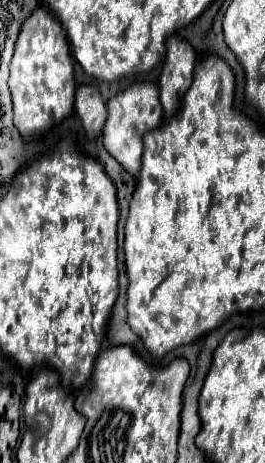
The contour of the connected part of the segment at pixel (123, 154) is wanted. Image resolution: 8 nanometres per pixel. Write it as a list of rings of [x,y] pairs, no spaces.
[[[139,82],[117,96],[113,96],[107,104],[107,122],[103,128],[103,144],[105,150],[127,170],[129,174],[139,174],[141,170],[141,154],[143,154],[143,134],[147,130],[157,128],[163,122],[163,106],[159,102],[159,88],[151,82]]]

